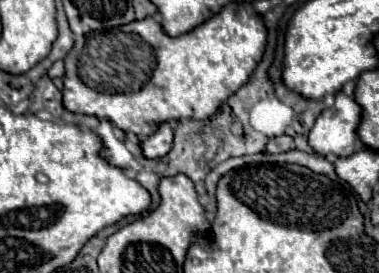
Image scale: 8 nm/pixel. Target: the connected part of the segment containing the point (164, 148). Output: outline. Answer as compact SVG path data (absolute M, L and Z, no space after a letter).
M162 123L154 135L150 135L146 141L142 141L142 153L148 159L164 157L172 149L172 139L174 131L170 123Z

